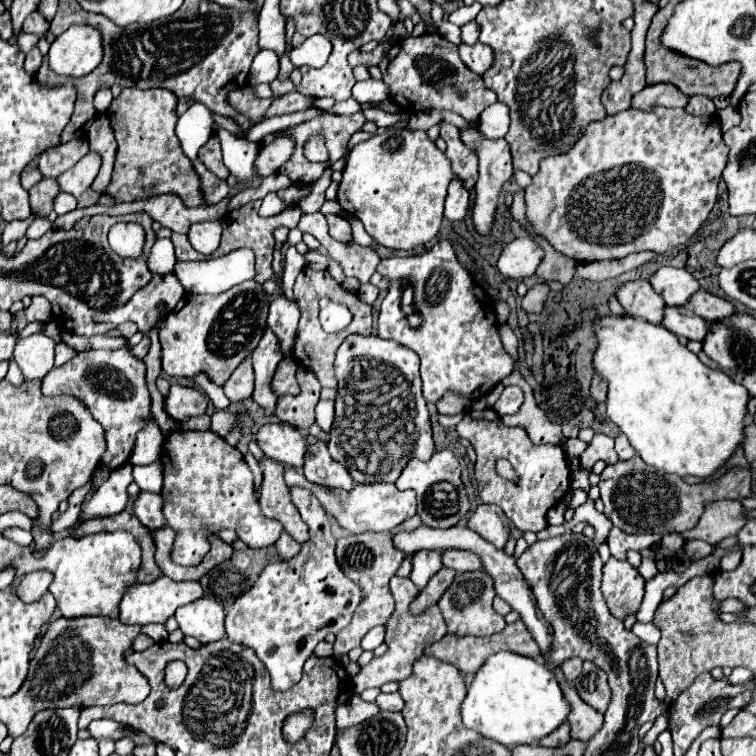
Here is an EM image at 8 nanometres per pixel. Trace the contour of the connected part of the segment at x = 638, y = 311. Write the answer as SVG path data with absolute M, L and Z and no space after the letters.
M632 280L624 282L616 292L618 302L624 306L624 310L634 316L648 320L652 324L662 322L662 308L664 300L660 294L656 294L648 280Z

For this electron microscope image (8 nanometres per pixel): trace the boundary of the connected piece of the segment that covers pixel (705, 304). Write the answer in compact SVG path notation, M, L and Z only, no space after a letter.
M700 288L700 292L696 292L696 296L692 296L690 300L690 306L694 308L696 314L700 314L700 318L708 320L708 322L714 322L714 320L722 320L726 316L730 316L734 312L734 306L732 302L720 298L720 296L714 296L706 290Z

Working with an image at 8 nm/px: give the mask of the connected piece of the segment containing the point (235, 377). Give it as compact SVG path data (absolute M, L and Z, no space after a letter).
M246 358L230 376L230 380L224 382L224 392L232 402L244 400L252 394L254 390L254 370L252 362Z

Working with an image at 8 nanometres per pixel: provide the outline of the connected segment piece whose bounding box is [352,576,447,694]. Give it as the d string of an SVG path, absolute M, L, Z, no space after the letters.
M394 576L390 580L390 590L392 590L392 596L396 600L396 610L390 616L390 620L386 622L386 644L388 644L388 650L384 652L384 656L372 658L370 664L366 664L360 670L360 674L352 678L354 694L360 694L366 688L382 686L384 682L390 682L390 680L404 680L404 678L408 678L412 674L414 662L422 656L424 646L428 646L432 642L438 642L442 636L447 634L447 626L445 620L442 620L442 614L440 614L438 606L430 606L420 616L412 616L408 612L408 604L414 600L414 596L418 596L416 586L410 582L410 578Z

